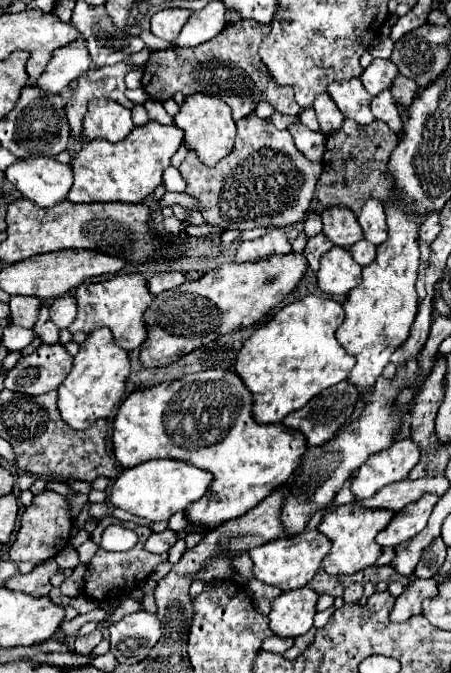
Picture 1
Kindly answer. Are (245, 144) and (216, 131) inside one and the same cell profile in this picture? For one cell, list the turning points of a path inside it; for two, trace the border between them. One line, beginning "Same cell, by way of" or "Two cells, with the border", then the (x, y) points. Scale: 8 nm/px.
Two cells, with the border (189, 151), (196, 154), (202, 165), (215, 167), (227, 154), (233, 151), (236, 140), (236, 121)

